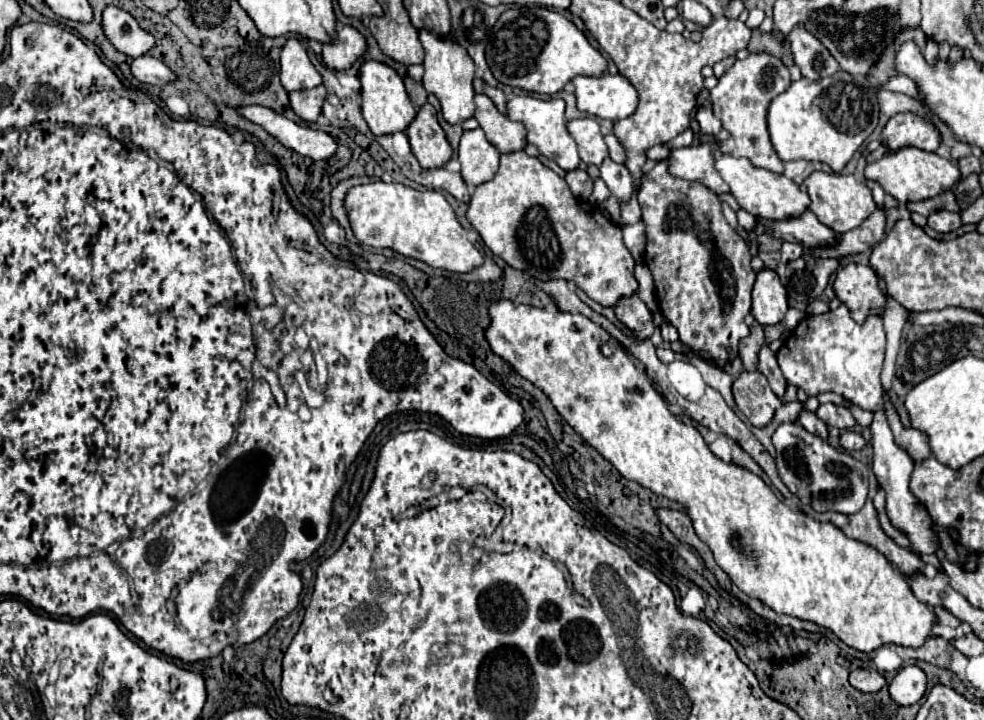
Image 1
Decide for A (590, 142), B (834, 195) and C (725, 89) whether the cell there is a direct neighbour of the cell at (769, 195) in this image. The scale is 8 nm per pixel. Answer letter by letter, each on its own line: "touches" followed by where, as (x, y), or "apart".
A: apart
B: touches (807, 195)
C: touches (749, 161)

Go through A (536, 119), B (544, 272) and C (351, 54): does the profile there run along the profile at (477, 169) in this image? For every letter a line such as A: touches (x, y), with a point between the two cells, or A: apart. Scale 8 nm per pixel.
A: apart
B: touches (492, 177)
C: apart

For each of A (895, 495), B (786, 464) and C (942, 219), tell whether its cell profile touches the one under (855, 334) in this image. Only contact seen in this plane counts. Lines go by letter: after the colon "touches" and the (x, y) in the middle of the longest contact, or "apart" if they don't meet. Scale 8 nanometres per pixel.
A: touches (893, 434)
B: apart
C: apart

